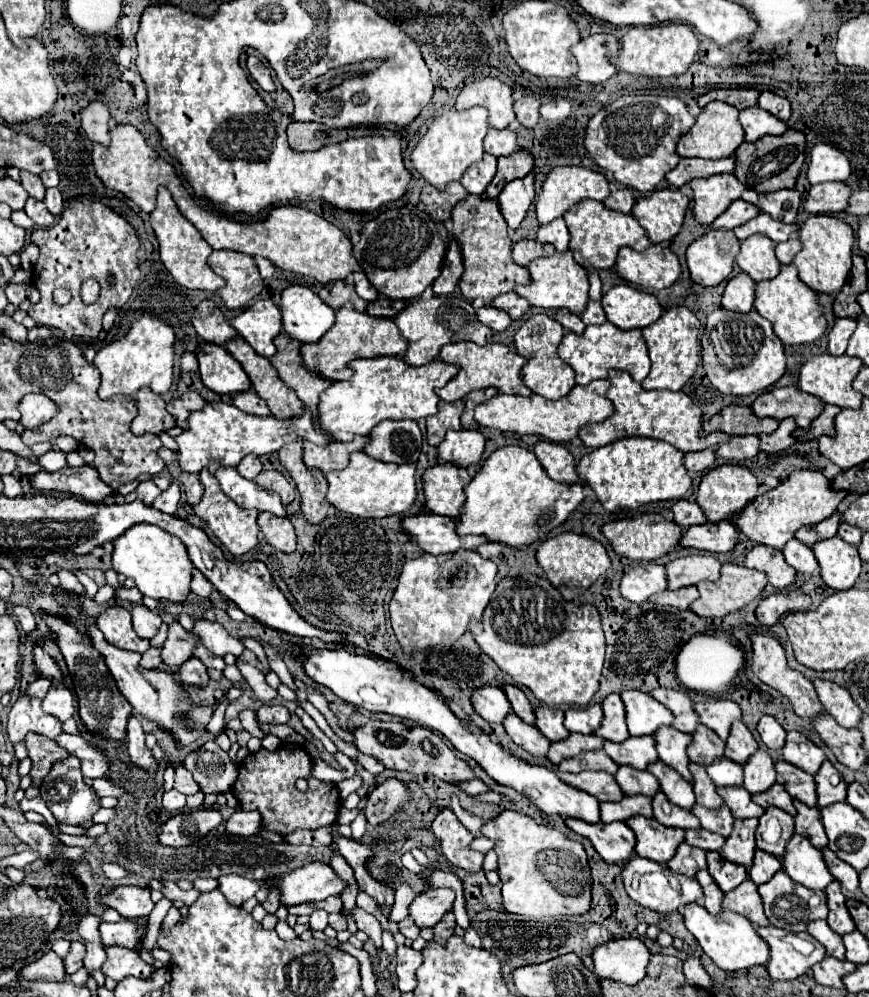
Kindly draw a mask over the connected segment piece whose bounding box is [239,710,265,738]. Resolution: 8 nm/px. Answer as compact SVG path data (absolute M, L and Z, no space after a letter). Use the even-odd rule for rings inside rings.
M243 710L243 712L239 712L239 720L241 720L241 726L251 734L251 736L255 736L255 738L263 738L265 736L265 732L259 728L259 724L257 724L257 718L255 718L255 712L253 710Z

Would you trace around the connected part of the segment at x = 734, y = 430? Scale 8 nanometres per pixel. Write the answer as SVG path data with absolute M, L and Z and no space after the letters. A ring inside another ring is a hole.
M727 406L703 424L703 432L711 434L719 430L725 434L771 434L777 424L779 422L771 418L757 418L745 406Z

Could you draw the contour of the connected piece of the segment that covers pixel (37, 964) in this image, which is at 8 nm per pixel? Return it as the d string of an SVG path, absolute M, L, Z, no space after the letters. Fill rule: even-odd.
M47 952L39 960L23 966L19 970L19 978L23 980L65 980L67 974L63 972L63 960L55 952Z

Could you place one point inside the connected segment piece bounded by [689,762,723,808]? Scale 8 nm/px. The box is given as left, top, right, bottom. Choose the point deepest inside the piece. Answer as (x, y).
(703, 786)

